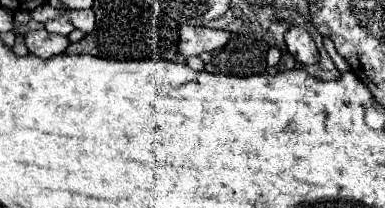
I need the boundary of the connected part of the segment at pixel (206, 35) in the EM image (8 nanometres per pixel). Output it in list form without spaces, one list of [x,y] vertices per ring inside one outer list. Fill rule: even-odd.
[[[181,26],[179,28],[179,58],[187,60],[191,56],[199,56],[203,52],[213,52],[229,42],[233,34],[223,30],[211,30],[205,26]]]

